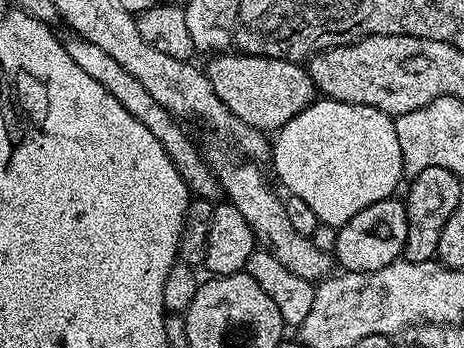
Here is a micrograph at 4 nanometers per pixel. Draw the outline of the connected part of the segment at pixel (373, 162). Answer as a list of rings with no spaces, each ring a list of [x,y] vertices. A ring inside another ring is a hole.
[[[328,98],[314,99],[291,122],[276,133],[271,144],[271,165],[281,179],[280,187],[290,196],[303,198],[311,210],[317,212],[320,223],[336,228],[355,218],[359,210],[371,206],[371,202],[386,200],[394,195],[397,183],[403,180],[399,138],[395,134],[394,117],[378,108],[362,104],[348,104]]]

